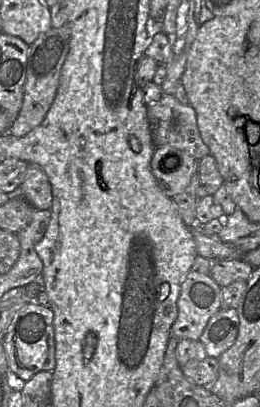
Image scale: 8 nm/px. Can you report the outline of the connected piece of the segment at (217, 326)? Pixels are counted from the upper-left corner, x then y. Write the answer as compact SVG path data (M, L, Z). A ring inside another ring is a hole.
M221 309L213 315L199 339L204 345L207 356L219 358L235 343L238 330L237 309Z

